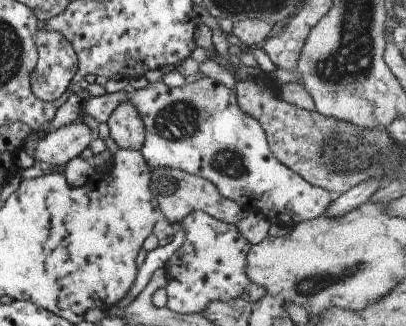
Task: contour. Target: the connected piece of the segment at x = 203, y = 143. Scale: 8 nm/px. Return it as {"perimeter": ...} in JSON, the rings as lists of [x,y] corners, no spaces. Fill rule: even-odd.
{"perimeter":[[[203,77],[178,88],[170,87],[165,81],[148,84],[141,89],[125,89],[114,94],[85,98],[84,112],[95,121],[105,123],[121,102],[129,102],[142,117],[146,129],[144,144],[140,149],[151,168],[171,168],[211,181],[221,195],[238,204],[258,203],[263,214],[275,217],[283,226],[293,227],[300,221],[310,220],[325,213],[333,201],[326,189],[311,185],[304,177],[283,165],[272,155],[262,125],[253,116],[243,113],[236,93],[217,80]]]}

